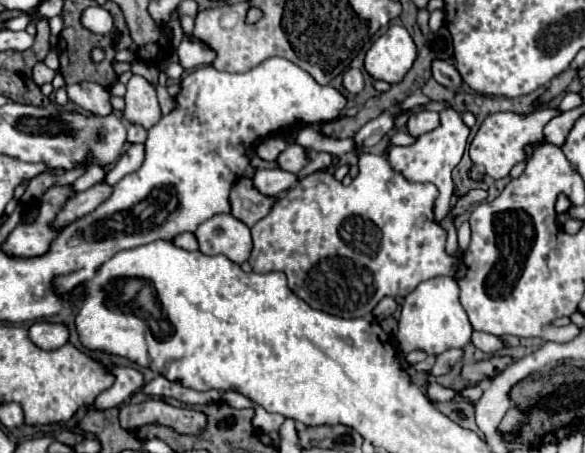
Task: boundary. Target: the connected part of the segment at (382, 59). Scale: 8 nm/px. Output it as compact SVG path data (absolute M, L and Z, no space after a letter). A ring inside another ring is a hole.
M392 25L368 49L364 67L374 79L396 85L412 69L416 57L418 51L410 33L402 25Z

